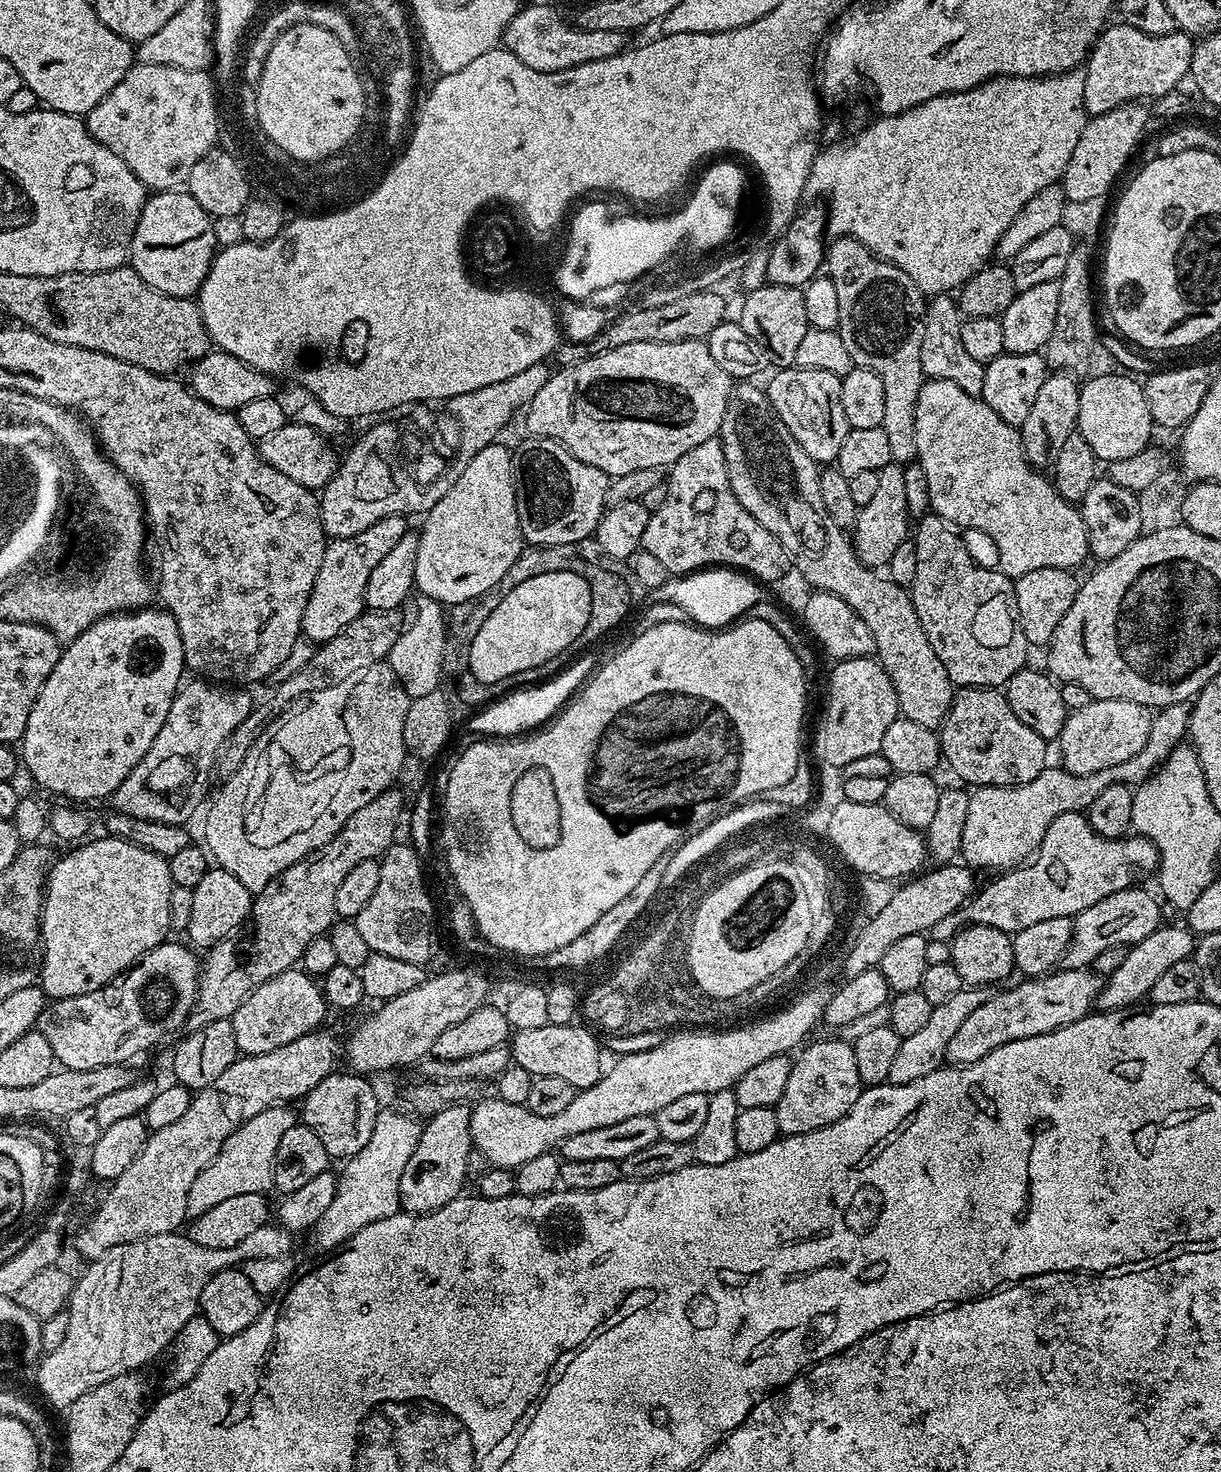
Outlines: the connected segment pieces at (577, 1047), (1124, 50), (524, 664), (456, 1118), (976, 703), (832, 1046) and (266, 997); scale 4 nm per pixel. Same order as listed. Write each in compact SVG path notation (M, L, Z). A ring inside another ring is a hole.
M576 1022L566 1026L554 1026L548 1023L536 1030L517 1031L510 1040L512 1063L522 1066L522 1070L530 1070L533 1077L562 1078L578 1090L594 1086L594 1082L598 1082L602 1075L602 1067L600 1068L602 1044L598 1036L596 1040L595 1031L587 1032L578 1025Z
M1123 22L1111 24L1109 23L1097 36L1096 43L1092 45L1092 50L1088 54L1086 67L1083 69L1084 109L1088 112L1089 117L1101 116L1123 104L1152 102L1165 96L1167 92L1175 92L1192 70L1194 40L1186 33L1175 30L1155 36L1143 33L1142 30L1135 29L1134 26Z
M573 572L538 574L537 577L519 583L502 602L498 603L498 608L490 614L490 618L483 623L482 630L475 635L468 661L470 676L480 684L494 686L502 678L519 674L522 670L531 670L560 653L567 653L586 627L587 619L590 618L590 604L590 586L586 578Z
M455 1104L427 1117L418 1138L418 1146L414 1146L414 1154L410 1154L406 1170L402 1170L400 1207L403 1211L413 1214L433 1212L465 1191L464 1184L468 1180L466 1162L474 1151L470 1134L471 1117L472 1108L467 1104Z
M960 688L952 697L952 705L938 729L938 735L943 763L948 763L965 780L965 785L988 785L997 790L1010 790L1016 784L1034 782L1049 763L1049 745L1014 715L1008 699L999 688Z
M839 1038L815 1040L805 1043L799 1049L800 1057L797 1055L793 1059L786 1091L775 1107L778 1126L784 1136L810 1134L810 1130L822 1130L822 1126L838 1122L838 1118L858 1102L862 1091L851 1043Z
M299 967L288 968L282 974L270 978L270 982L262 982L246 999L231 1018L234 1026L234 1042L238 1042L238 1053L245 1056L270 1054L270 1050L278 1050L278 1046L286 1046L286 1042L294 1042L294 1038L302 1038L307 1032L317 1031L324 1020L326 1005L321 985L313 977Z

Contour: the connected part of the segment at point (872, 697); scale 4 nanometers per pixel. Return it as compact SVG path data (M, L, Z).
M872 656L838 660L831 665L824 709L812 732L812 752L828 768L843 770L850 762L879 752L882 734L900 716L890 678L880 661Z

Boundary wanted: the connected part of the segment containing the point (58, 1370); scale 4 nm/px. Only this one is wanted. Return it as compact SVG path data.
M175 1232L170 1235L152 1235L150 1238L139 1239L134 1243L123 1243L122 1246L111 1247L104 1255L100 1255L96 1260L91 1261L84 1274L77 1277L75 1284L72 1287L72 1294L67 1307L67 1312L70 1314L69 1329L66 1330L66 1335L62 1338L62 1343L56 1346L54 1350L45 1353L35 1367L36 1384L43 1398L54 1408L60 1412L67 1411L75 1399L82 1398L87 1391L92 1390L95 1386L102 1385L103 1382L108 1382L110 1378L117 1377L118 1374L139 1371L143 1369L144 1364L152 1361L160 1352L164 1351L175 1341L177 1334L186 1322L193 1319L200 1307L200 1296L202 1287L206 1286L206 1282L213 1277L214 1274L220 1273L224 1269L239 1267L236 1256L232 1256L232 1247L225 1249L211 1249L210 1246L201 1246L198 1242L182 1232Z

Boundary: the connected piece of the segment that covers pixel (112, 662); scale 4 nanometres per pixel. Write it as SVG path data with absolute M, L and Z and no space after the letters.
M149 606L139 610L127 612L113 612L110 616L103 616L94 621L86 631L78 634L78 638L67 641L66 647L61 651L54 670L50 670L50 678L42 686L34 706L30 710L30 722L26 722L24 739L24 756L22 752L22 764L28 767L28 772L48 792L57 792L60 798L68 802L84 802L80 800L100 800L111 797L112 793L122 786L122 782L142 762L142 758L154 746L154 738L158 738L158 730L162 730L162 722L166 722L166 714L170 714L170 706L174 702L177 692L182 687L182 681L186 676L184 663L184 651L182 650L182 634L178 630L178 622L174 622L171 614L160 606Z

